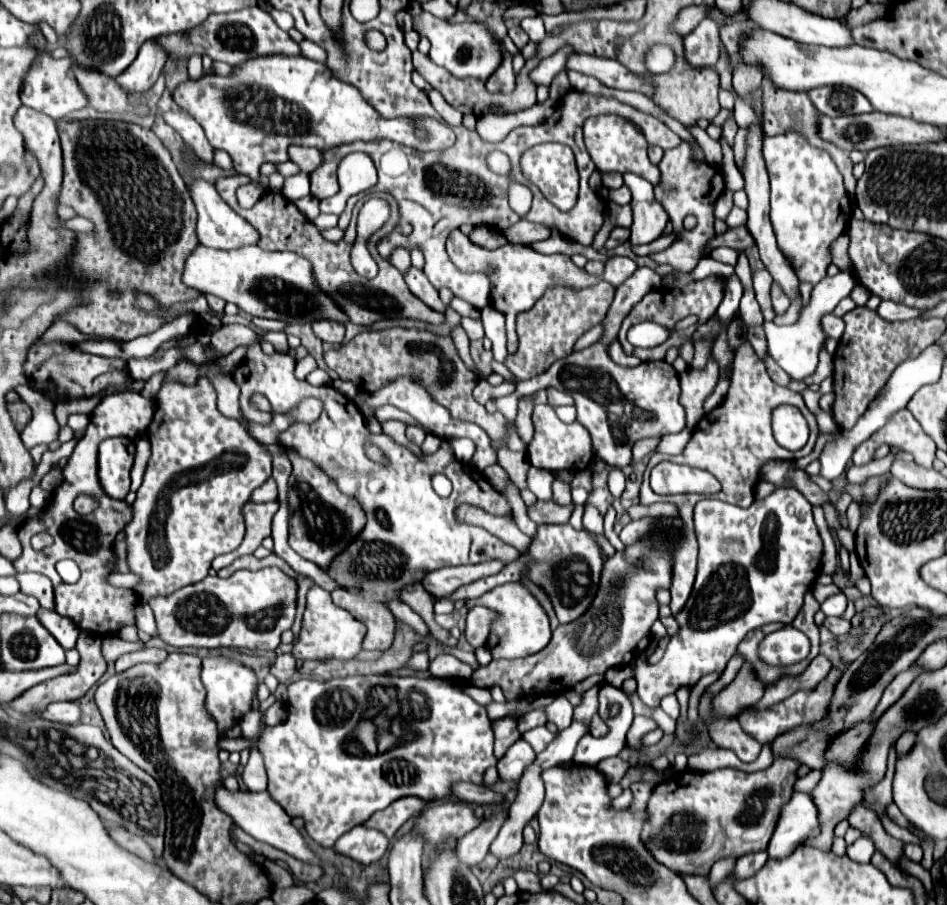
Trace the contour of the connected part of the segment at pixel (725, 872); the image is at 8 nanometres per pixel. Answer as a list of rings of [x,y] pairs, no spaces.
[[[726,858],[717,861],[707,876],[710,888],[713,889],[717,884],[719,884],[726,876],[728,876],[734,866],[736,859],[734,858]]]

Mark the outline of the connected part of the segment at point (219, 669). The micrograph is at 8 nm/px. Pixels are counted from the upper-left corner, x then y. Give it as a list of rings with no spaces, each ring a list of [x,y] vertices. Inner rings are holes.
[[[204,658],[200,678],[202,678],[202,684],[208,692],[206,694],[206,708],[214,716],[220,732],[234,726],[244,716],[244,712],[248,712],[252,708],[252,694],[258,688],[258,680],[256,680],[254,672],[246,666],[242,666],[240,662],[228,660],[228,658]]]

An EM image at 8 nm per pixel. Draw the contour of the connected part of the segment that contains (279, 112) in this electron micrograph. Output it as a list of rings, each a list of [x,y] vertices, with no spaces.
[[[266,56],[246,62],[244,66],[234,68],[234,74],[228,78],[222,76],[204,76],[194,82],[188,80],[180,84],[174,92],[174,100],[180,108],[184,108],[190,116],[198,120],[204,128],[208,142],[216,150],[226,150],[232,156],[234,168],[238,174],[244,174],[252,180],[254,188],[258,188],[258,170],[264,162],[286,162],[288,148],[292,144],[304,148],[316,148],[320,152],[330,150],[334,146],[350,144],[356,140],[372,142],[372,140],[392,140],[402,146],[410,146],[416,150],[416,136],[406,118],[386,120],[382,118],[360,94],[360,90],[352,84],[338,80],[326,64],[308,60],[304,56]]]

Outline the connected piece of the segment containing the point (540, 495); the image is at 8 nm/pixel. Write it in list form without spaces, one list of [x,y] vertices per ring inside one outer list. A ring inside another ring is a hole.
[[[530,466],[530,470],[528,470],[528,488],[536,494],[538,500],[546,500],[546,502],[552,500],[552,482],[554,482],[552,472]]]

